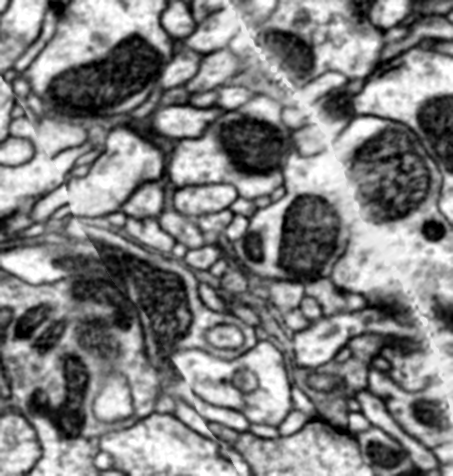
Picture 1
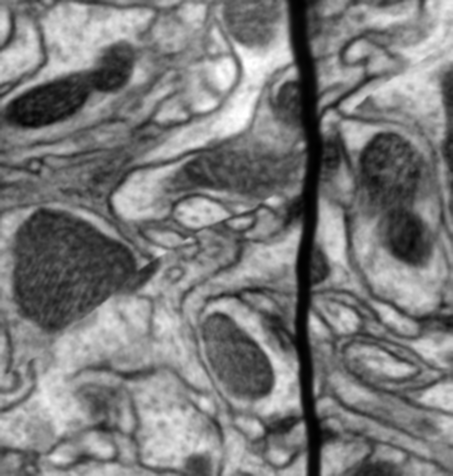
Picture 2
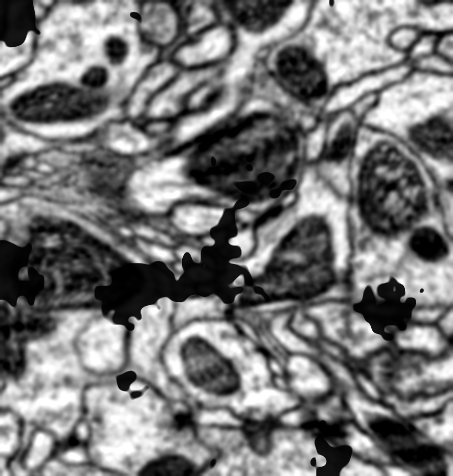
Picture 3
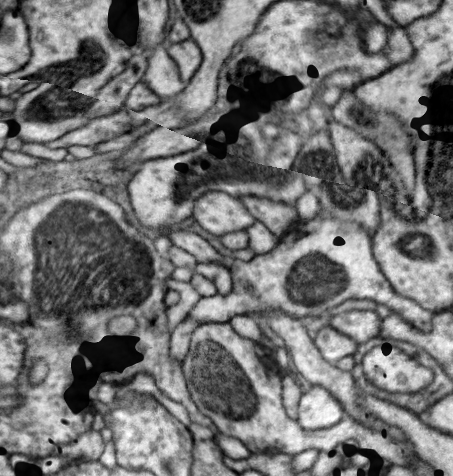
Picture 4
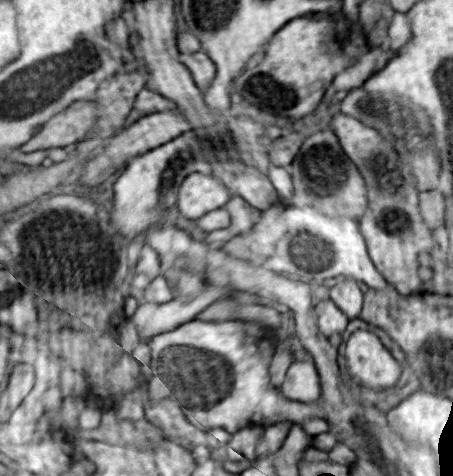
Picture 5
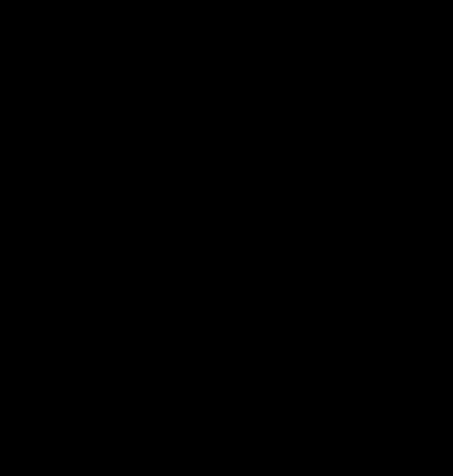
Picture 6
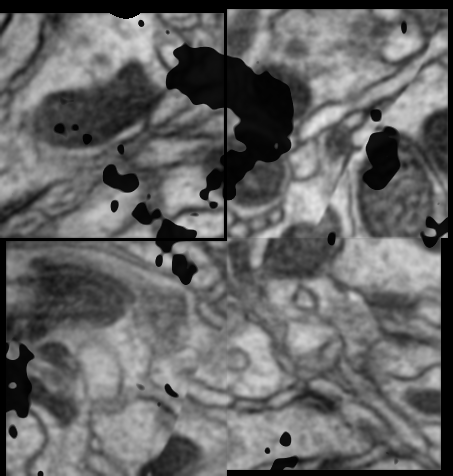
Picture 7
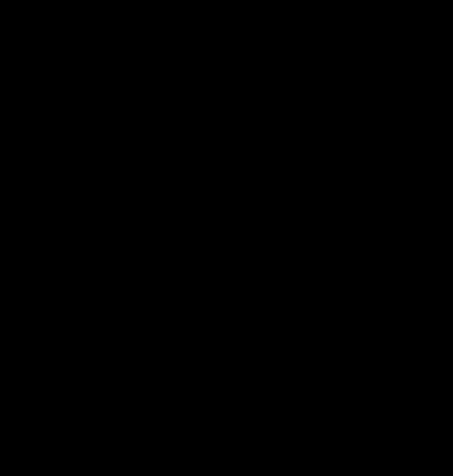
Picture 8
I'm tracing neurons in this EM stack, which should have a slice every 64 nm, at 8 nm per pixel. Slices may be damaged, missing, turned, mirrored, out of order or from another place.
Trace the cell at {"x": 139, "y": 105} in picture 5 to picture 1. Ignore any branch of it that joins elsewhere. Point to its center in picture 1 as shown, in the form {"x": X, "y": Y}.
{"x": 219, "y": 68}

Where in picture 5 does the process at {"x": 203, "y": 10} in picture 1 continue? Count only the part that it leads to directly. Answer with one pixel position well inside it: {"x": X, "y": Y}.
{"x": 189, "y": 45}

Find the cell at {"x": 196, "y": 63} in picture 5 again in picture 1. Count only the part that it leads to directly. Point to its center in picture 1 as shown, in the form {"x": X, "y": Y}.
{"x": 215, "y": 32}

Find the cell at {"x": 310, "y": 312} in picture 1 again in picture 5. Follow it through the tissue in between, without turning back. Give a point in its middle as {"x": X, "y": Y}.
{"x": 328, "y": 320}

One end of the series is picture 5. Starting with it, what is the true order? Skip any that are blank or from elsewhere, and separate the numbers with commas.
5, 4, 2, 3, 7, 1

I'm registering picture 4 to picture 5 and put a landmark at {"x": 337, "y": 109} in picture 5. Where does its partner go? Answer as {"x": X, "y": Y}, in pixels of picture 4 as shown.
{"x": 330, "y": 112}

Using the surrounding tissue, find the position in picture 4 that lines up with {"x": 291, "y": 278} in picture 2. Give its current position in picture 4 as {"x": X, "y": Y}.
{"x": 276, "y": 299}

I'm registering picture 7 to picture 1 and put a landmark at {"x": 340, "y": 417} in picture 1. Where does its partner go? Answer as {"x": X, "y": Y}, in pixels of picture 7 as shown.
{"x": 332, "y": 395}

